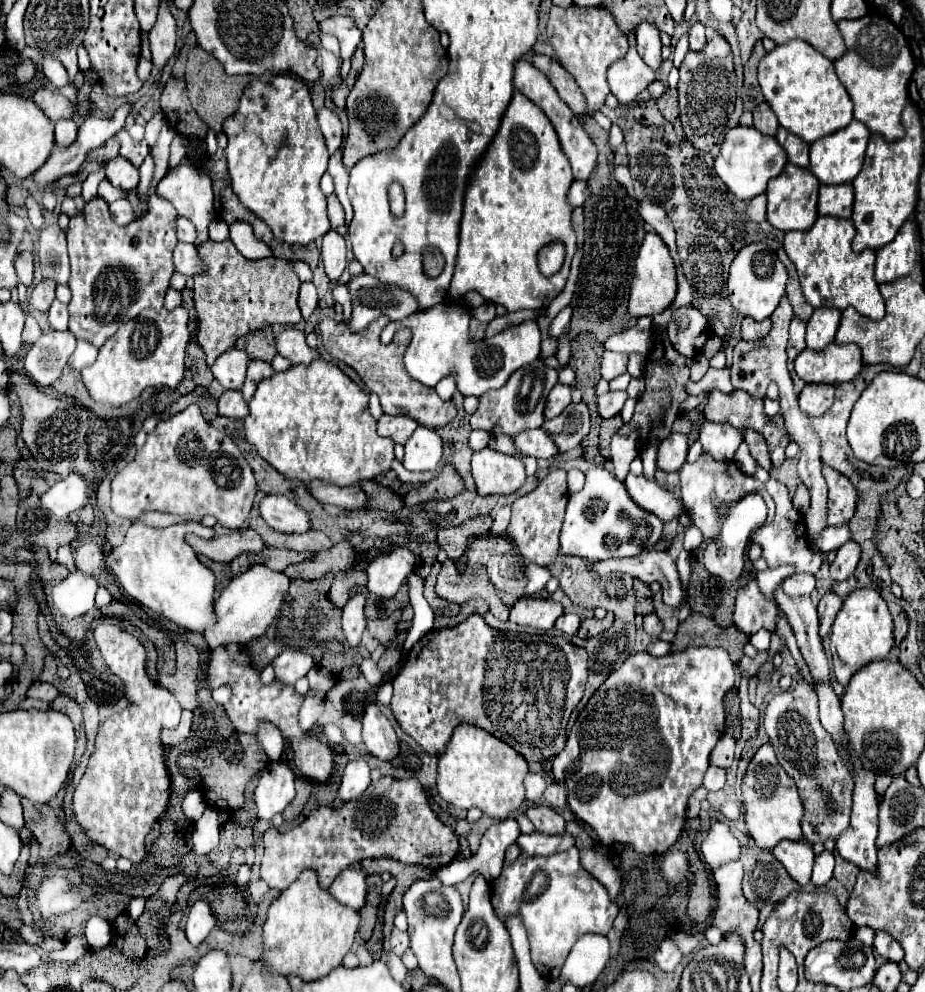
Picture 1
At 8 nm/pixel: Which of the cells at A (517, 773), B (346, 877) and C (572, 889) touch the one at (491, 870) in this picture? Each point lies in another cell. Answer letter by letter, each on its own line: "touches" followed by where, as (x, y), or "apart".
A: touches (499, 819)
B: apart
C: touches (500, 873)

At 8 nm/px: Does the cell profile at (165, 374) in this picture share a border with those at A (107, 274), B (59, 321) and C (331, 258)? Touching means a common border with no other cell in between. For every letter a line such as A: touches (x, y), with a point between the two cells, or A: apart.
A: touches (129, 320)
B: apart
C: apart

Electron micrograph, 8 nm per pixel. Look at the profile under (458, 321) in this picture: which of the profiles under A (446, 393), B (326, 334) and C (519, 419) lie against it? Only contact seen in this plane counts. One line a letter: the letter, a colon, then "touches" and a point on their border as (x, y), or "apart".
A: touches (446, 377)
B: touches (404, 353)
C: touches (509, 376)

